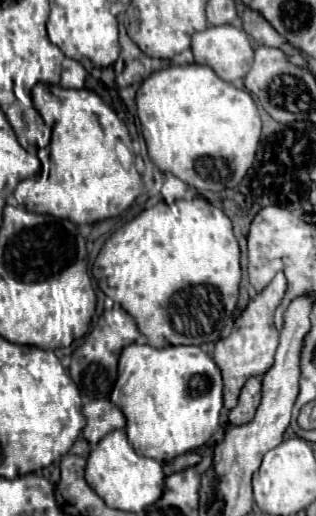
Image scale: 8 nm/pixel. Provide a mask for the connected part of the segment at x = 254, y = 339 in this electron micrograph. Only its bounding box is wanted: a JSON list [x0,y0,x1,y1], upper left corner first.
[213,272,287,410]

